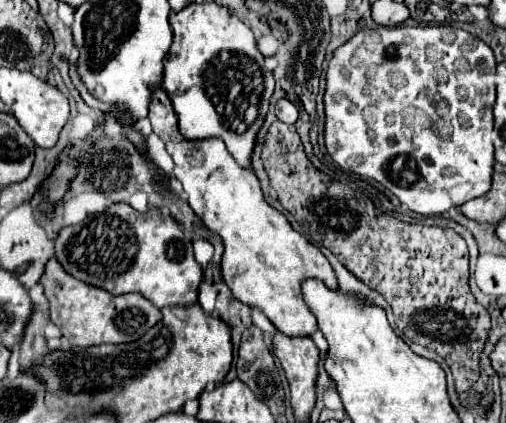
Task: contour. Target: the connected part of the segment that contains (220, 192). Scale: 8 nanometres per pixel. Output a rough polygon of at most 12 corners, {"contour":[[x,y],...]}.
{"contour":[[162,87],[148,119],[222,277],[286,335],[314,335],[300,281],[328,259],[224,141],[188,141]]}

